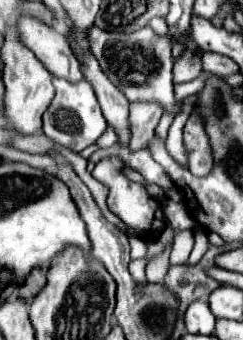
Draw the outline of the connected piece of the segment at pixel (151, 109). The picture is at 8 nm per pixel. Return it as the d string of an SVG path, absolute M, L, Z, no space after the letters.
M146 102L130 104L132 138L130 138L128 148L132 152L148 146L148 142L154 138L154 130L156 130L160 118L162 118L162 106L158 106L158 104L146 104Z

